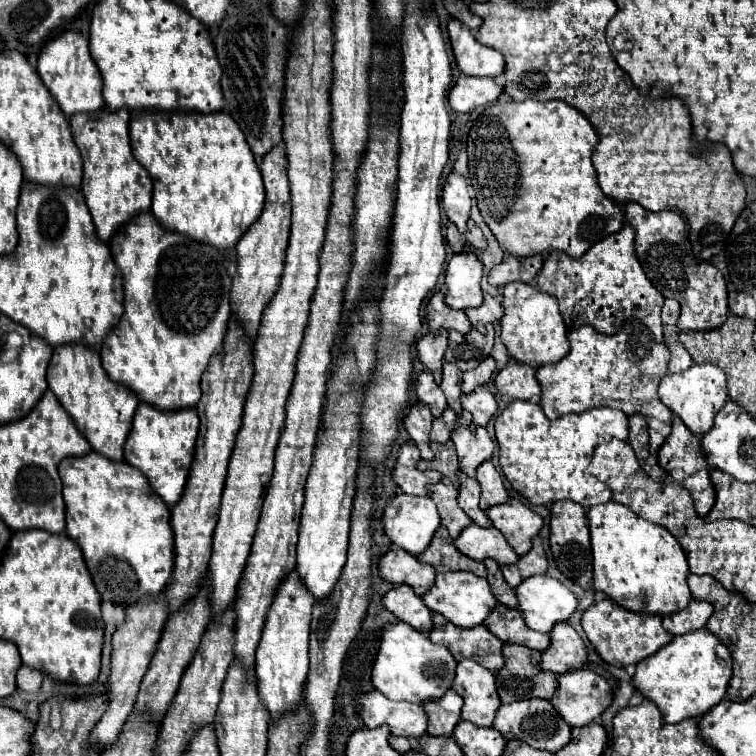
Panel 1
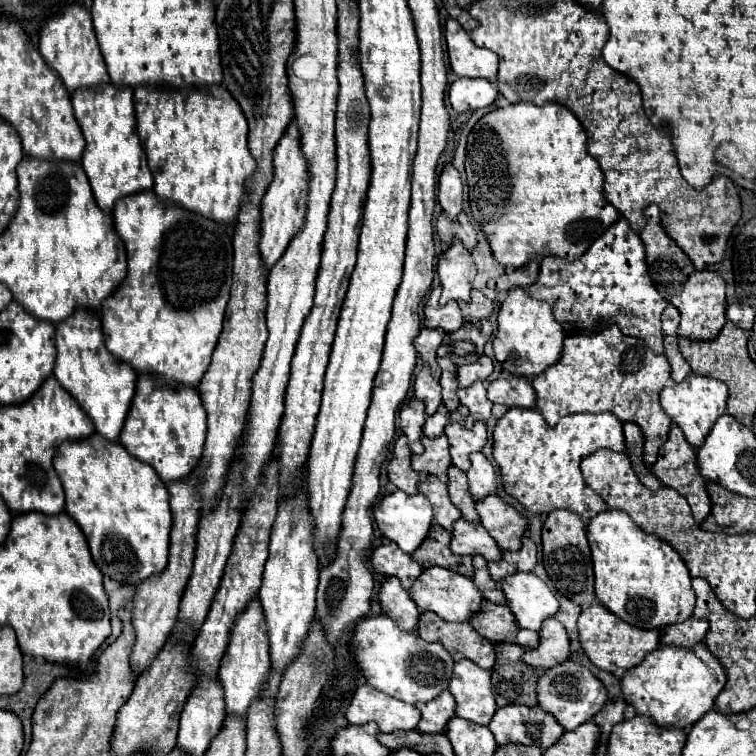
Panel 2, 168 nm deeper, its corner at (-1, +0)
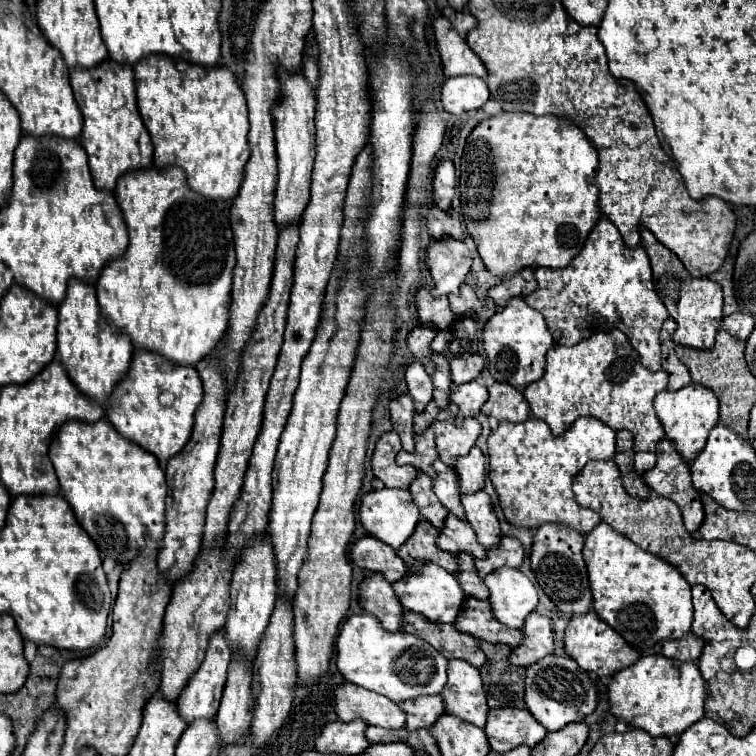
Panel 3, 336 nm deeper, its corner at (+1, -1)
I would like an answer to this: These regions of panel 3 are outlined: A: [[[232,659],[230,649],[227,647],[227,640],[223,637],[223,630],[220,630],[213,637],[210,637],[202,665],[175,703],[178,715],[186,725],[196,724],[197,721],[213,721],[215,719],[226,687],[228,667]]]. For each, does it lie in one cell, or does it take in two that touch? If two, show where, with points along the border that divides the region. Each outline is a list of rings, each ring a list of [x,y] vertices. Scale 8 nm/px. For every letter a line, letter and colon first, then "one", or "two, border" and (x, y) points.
A: one

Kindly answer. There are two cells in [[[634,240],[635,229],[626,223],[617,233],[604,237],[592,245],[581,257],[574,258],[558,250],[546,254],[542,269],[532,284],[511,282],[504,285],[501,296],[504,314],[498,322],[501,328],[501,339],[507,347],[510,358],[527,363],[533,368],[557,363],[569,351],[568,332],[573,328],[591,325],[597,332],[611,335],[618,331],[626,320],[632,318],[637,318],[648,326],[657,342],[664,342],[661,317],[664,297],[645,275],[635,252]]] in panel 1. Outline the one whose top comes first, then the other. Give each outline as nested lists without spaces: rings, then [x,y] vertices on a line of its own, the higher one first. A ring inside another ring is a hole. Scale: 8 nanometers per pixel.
[[[626,223],[617,233],[604,237],[592,245],[581,257],[574,258],[558,250],[546,254],[542,269],[534,278],[533,283],[536,288],[556,297],[568,332],[581,325],[591,325],[597,332],[611,335],[618,331],[626,320],[637,318],[642,324],[648,326],[657,342],[664,342],[661,317],[664,297],[645,275],[635,252],[634,240],[635,229]]]
[[[511,282],[504,285],[501,296],[504,314],[499,320],[501,339],[512,360],[533,368],[557,363],[567,355],[570,344],[568,330],[559,309],[556,297],[536,288],[535,283]]]

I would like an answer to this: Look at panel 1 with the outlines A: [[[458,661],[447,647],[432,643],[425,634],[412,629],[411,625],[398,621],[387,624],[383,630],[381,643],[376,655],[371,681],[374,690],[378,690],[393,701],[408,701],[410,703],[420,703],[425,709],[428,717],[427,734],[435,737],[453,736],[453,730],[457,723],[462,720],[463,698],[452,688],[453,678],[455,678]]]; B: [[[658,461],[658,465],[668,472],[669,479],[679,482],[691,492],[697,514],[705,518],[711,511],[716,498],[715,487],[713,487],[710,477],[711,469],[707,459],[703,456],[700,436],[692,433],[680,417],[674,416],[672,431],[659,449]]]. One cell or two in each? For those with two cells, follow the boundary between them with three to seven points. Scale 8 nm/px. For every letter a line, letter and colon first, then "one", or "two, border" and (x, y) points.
A: two, border (452, 688), (449, 688), (438, 698), (421, 703)
B: one

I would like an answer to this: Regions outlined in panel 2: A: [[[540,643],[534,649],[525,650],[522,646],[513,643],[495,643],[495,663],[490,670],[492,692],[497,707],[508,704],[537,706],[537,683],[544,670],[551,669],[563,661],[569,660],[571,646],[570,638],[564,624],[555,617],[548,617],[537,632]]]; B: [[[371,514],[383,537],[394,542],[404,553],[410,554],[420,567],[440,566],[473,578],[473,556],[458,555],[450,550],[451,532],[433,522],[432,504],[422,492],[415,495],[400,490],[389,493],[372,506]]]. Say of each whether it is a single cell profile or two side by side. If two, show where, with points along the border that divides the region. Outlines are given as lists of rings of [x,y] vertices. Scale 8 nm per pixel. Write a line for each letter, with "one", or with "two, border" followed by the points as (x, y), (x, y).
A: two, border (525, 650), (522, 659), (527, 664), (540, 667), (543, 670)
B: two, border (433, 522), (428, 527), (427, 534), (410, 554)

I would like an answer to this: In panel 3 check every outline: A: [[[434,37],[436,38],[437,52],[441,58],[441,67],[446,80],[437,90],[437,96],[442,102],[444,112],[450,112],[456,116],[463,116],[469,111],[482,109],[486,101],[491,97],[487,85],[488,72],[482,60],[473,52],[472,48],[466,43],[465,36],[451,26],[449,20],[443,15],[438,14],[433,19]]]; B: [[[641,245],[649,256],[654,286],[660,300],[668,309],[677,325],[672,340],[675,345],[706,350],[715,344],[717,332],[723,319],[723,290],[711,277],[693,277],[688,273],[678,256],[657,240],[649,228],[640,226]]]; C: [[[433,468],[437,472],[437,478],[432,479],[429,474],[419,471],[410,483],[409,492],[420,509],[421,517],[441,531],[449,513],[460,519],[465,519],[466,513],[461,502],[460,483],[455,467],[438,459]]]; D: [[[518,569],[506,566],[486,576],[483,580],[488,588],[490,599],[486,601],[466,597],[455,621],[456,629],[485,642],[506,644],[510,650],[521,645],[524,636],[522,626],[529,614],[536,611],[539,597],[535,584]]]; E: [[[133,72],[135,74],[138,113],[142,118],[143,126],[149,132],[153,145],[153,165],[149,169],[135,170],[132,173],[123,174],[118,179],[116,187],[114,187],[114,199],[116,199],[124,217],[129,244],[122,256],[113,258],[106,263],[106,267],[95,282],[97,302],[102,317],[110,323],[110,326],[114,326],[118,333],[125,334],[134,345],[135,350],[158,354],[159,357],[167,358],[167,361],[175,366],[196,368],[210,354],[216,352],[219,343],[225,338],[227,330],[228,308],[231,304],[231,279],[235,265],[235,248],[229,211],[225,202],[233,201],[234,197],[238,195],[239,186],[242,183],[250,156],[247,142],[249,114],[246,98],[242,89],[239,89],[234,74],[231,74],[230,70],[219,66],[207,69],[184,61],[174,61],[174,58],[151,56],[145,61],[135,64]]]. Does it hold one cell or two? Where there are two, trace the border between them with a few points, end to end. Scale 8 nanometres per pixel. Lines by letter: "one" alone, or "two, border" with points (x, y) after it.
A: two, border (447, 78), (455, 75), (469, 74), (482, 77), (486, 81)
B: one
C: two, border (433, 479), (433, 492), (448, 513)
D: two, border (489, 601), (491, 612), (500, 621), (510, 627), (521, 629)
E: two, border (152, 165), (159, 171), (169, 167), (179, 168), (189, 188), (207, 200), (224, 202)

